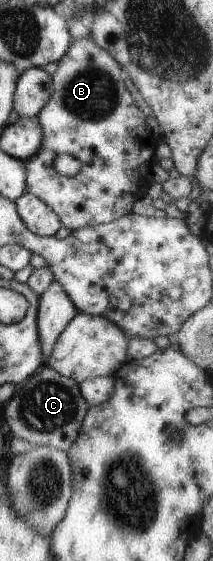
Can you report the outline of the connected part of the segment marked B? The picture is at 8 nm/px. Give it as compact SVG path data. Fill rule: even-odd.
M91 37L71 41L69 49L56 64L57 69L51 76L51 95L36 115L42 131L39 149L24 161L26 190L48 205L58 215L61 224L71 230L104 224L131 212L133 202L139 198L139 165L155 158L158 137L143 130L145 116L122 67L95 45ZM57 154L69 154L78 159L82 165L78 173L70 178L61 177L53 167Z

